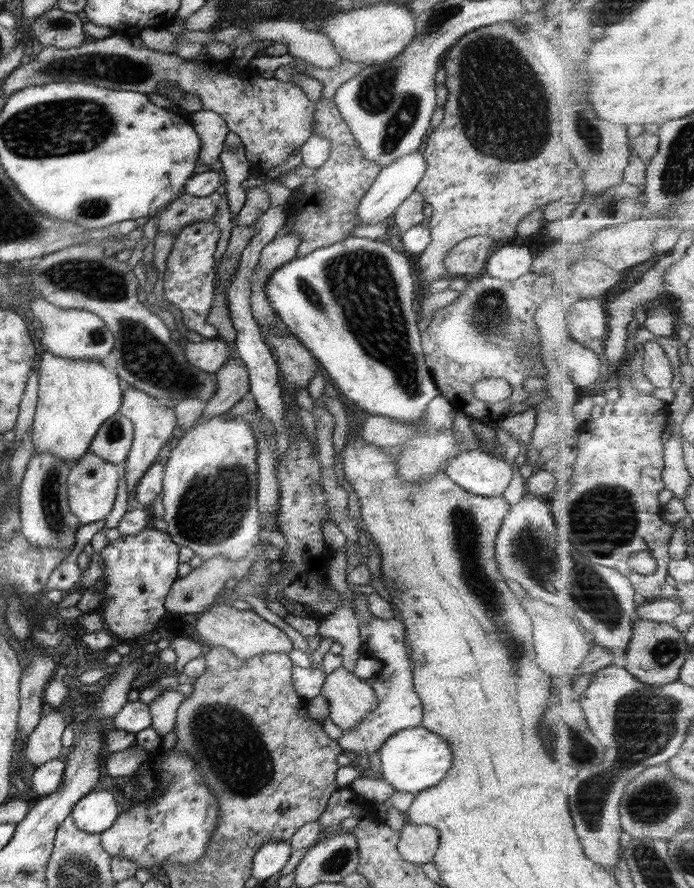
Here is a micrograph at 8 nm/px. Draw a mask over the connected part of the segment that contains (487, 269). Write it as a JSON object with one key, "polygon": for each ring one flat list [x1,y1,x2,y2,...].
{"polygon":[[534,243,503,245,497,250,493,249,487,257,482,274,511,282,530,272,534,257]]}

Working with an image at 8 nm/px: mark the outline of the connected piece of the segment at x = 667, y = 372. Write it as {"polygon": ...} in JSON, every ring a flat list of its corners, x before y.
{"polygon":[[647,341,643,344,643,347,643,373,653,386,669,388,675,374,673,374,673,366,671,366,665,350,656,341]]}

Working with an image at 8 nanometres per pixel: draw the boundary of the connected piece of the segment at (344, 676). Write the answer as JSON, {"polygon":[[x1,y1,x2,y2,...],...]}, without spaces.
{"polygon":[[341,666,327,672,319,696,327,701,331,722,343,733,377,704,372,688]]}

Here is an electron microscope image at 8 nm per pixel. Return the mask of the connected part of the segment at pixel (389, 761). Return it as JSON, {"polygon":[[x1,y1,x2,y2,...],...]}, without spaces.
{"polygon":[[419,725,398,730,386,738,379,747,382,779,394,790,419,793,435,786,450,767,450,750,447,743,436,734]]}

